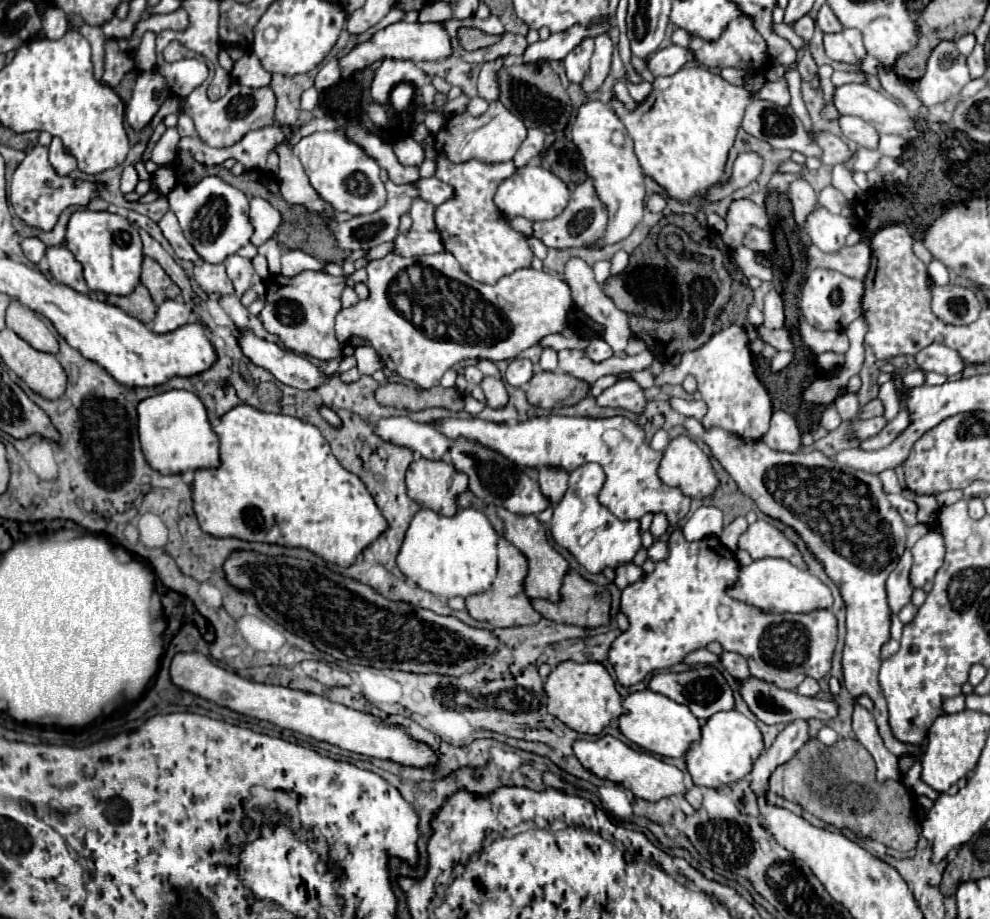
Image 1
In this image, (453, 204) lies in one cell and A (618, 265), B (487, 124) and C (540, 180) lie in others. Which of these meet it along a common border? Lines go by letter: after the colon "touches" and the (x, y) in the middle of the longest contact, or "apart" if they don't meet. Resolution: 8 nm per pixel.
A: apart
B: touches (472, 159)
C: touches (495, 194)

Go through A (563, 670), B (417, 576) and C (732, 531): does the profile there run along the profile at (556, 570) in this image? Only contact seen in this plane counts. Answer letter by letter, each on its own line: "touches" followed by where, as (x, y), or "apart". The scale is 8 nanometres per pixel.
A: apart
B: touches (492, 525)
C: apart

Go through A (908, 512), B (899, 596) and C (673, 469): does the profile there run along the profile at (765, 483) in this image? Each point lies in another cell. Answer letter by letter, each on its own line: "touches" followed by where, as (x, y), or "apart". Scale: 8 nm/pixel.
A: touches (897, 510)
B: touches (886, 581)
C: touches (692, 437)

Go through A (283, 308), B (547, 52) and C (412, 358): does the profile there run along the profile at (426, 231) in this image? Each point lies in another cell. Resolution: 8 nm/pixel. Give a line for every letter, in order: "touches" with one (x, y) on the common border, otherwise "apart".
A: apart
B: apart
C: touches (417, 255)

